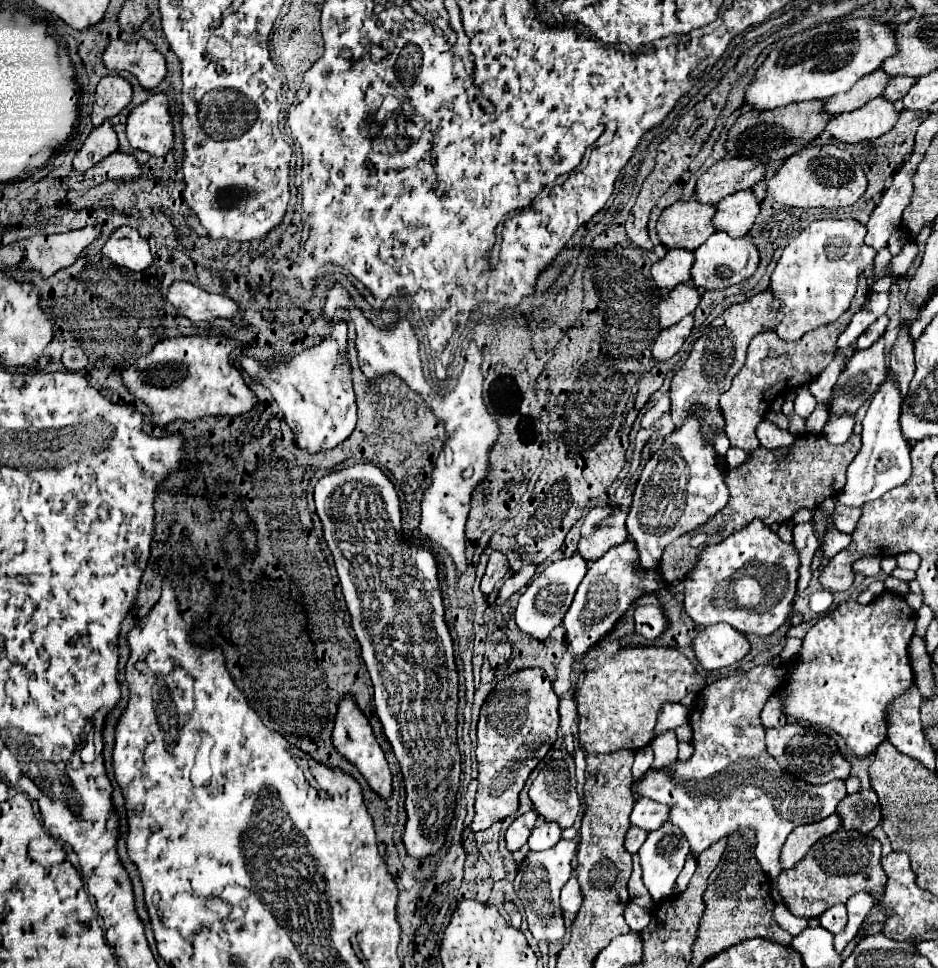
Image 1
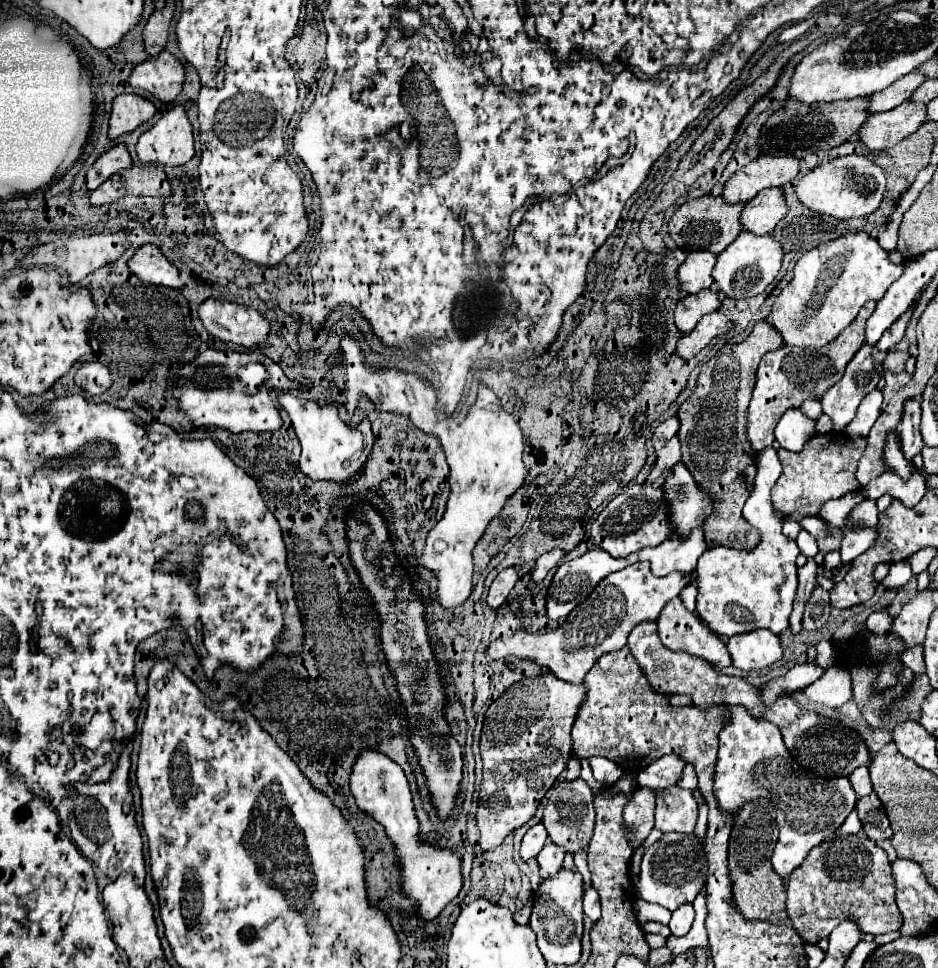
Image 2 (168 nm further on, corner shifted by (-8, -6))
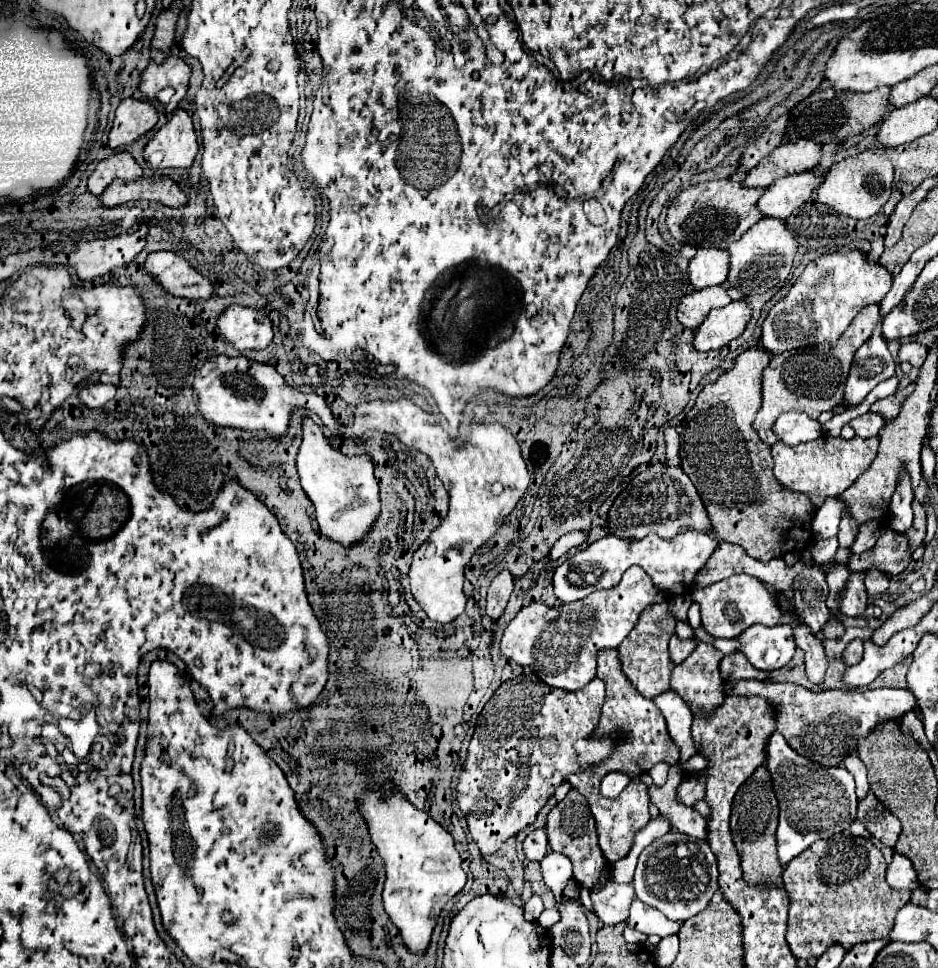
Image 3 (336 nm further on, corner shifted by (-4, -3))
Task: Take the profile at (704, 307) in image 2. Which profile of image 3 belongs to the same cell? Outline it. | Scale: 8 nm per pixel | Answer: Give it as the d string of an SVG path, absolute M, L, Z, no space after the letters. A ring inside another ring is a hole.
M716 285L716 287L706 287L700 291L692 291L690 295L684 295L678 305L678 321L688 327L688 329L698 329L702 319L710 313L710 309L724 307L732 299L728 297L726 289Z

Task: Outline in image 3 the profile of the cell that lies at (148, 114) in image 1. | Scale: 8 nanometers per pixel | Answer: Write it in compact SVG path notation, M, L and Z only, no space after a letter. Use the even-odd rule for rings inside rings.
M176 109L166 125L144 147L144 161L152 169L190 167L198 153L192 119L184 109Z

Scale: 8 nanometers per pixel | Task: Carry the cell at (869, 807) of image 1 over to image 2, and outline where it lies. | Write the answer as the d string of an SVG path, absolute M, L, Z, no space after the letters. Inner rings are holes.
M874 792L870 796L858 798L856 812L858 812L858 816L862 820L862 826L864 826L864 832L870 840L892 838L892 828L890 828L888 816L884 812L882 802L878 800L878 796Z

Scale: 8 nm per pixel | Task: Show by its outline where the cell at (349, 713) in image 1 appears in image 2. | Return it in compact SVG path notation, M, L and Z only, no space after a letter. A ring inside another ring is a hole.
M376 750L362 752L350 776L350 790L356 798L358 808L384 826L386 836L390 838L398 858L396 862L400 868L404 898L410 900L410 906L416 910L416 916L420 920L434 920L446 908L446 904L458 896L462 888L460 854L450 848L426 844L418 838L420 824L414 812L408 780L404 776L404 770L396 762L392 762L388 756Z

